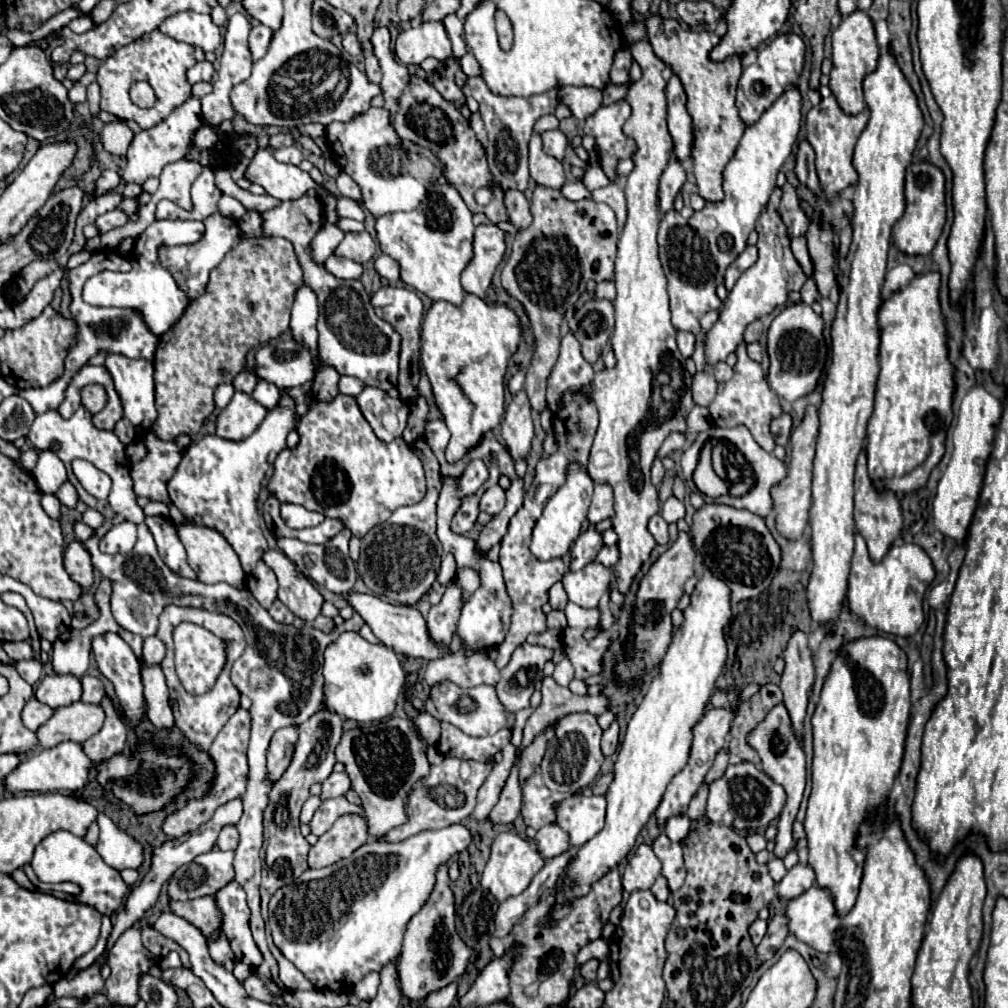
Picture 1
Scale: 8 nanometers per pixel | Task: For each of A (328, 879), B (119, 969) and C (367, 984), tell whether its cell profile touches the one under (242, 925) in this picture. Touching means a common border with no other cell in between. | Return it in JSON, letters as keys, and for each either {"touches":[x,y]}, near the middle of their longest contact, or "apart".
{"A":"apart","B":"apart","C":"apart"}

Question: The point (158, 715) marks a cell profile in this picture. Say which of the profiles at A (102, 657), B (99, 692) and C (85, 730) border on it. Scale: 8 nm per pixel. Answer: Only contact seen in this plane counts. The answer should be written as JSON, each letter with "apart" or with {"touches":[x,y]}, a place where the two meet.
{"A":{"touches":[142,687]},"B":"apart","C":"apart"}

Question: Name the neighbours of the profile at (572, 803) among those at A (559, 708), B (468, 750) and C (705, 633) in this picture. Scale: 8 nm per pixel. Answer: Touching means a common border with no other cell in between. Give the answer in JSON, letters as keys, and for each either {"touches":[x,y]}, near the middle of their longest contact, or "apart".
{"A":"apart","B":"apart","C":{"touches":[604,822]}}

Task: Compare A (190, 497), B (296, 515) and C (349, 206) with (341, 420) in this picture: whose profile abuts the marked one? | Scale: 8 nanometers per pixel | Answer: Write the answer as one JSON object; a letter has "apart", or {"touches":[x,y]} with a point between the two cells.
{"A":{"touches":[276,458]},"B":{"touches":[305,508]},"C":"apart"}

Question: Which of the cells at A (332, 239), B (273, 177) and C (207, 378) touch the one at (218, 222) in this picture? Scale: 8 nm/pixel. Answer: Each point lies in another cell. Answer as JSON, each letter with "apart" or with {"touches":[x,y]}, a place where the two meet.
{"A":"apart","B":"apart","C":{"touches":[213,269]}}

